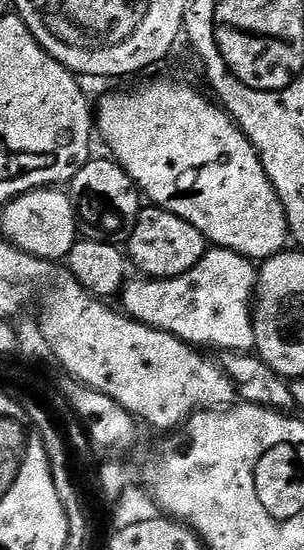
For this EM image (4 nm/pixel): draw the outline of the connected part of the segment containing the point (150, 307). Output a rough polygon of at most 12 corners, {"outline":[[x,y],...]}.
{"outline":[[213,247],[130,278],[129,318],[198,349],[255,348],[254,260]]}

